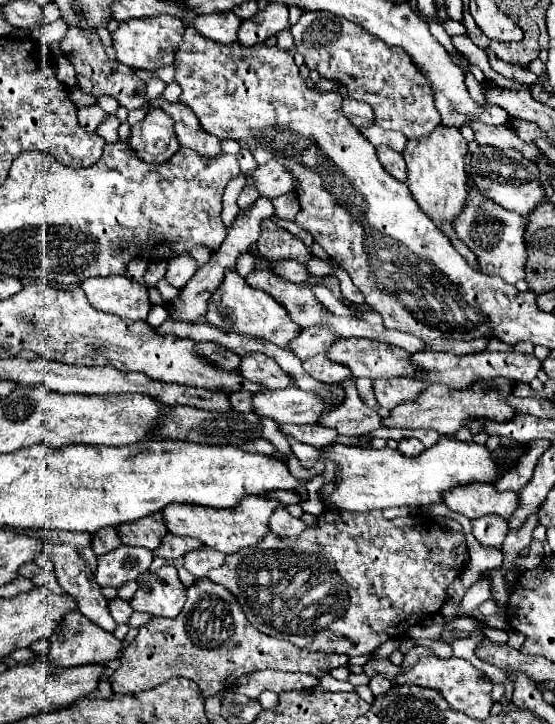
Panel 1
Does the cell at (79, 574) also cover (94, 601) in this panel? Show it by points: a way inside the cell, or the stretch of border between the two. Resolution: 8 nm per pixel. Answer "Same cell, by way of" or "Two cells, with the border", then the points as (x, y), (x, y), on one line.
Same cell, by way of (84, 589)

